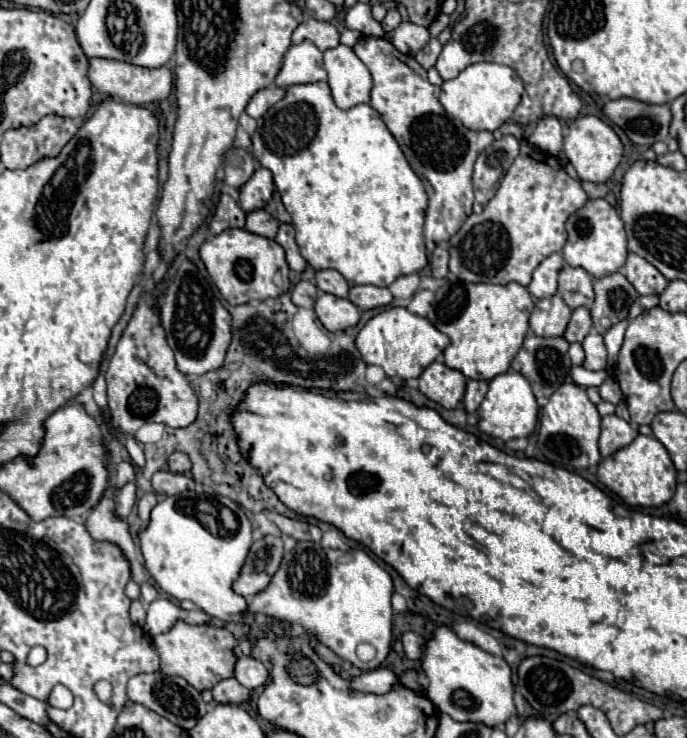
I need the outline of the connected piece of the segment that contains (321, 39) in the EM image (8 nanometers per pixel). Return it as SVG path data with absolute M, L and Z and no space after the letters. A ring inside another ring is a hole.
M304 19L292 33L292 43L302 43L304 39L310 39L320 51L332 49L338 45L338 31L332 23L316 21L316 19Z

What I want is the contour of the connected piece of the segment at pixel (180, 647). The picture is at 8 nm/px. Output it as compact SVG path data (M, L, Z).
M178 621L168 633L156 635L154 645L160 655L160 671L166 675L184 677L194 689L212 689L220 679L228 679L234 675L236 665L236 647L238 639L232 635L228 627L214 627L214 625L188 625Z

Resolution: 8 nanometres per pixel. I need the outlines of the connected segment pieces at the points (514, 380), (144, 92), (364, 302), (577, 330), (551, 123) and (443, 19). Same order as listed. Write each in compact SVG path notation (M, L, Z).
M506 371L490 381L486 399L482 401L480 409L477 410L478 429L482 433L498 437L502 441L510 441L516 437L528 437L536 427L540 410L530 383L516 371Z
M88 59L88 77L102 95L112 95L132 105L146 105L150 101L166 99L172 93L172 83L174 83L172 73L166 67L146 69L146 67L134 67L132 63L122 63L116 59Z
M352 285L348 299L362 311L366 309L376 309L376 307L386 307L392 303L392 293L384 287L374 287L374 285Z
M578 307L572 311L572 319L568 323L568 329L564 333L564 339L568 343L582 343L584 337L590 333L592 329L592 319L590 319L590 311L586 307Z
M542 117L534 129L534 133L528 137L528 143L550 153L558 155L562 149L562 125L556 117Z
M440 13L428 28L430 36L436 38L449 25L449 23L450 17Z

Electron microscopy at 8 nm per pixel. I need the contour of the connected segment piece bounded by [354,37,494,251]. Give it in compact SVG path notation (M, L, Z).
M364 37L354 45L354 53L360 61L370 69L374 87L372 87L372 101L370 105L380 113L386 127L398 141L402 153L406 155L410 167L418 177L422 177L428 185L428 207L425 213L424 237L426 248L432 251L438 243L448 241L472 213L474 191L472 191L472 167L480 151L484 151L492 141L492 133L488 131L470 131L458 119L448 117L444 107L438 101L440 87L432 85L426 77L426 69L410 55L402 55L386 37Z

